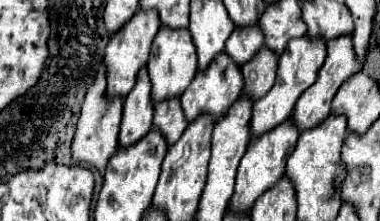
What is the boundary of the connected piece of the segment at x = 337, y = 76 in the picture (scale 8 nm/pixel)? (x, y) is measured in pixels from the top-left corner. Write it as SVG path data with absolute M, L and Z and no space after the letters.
M351 35L349 37L337 37L337 41L329 41L327 45L327 59L319 71L319 77L315 81L315 85L311 85L297 101L295 109L293 109L293 121L297 123L299 131L305 129L313 129L317 127L329 113L331 113L331 101L337 93L337 89L341 87L343 81L347 81L351 75L359 73L363 67L363 61L357 61L357 53L353 53L353 41Z

